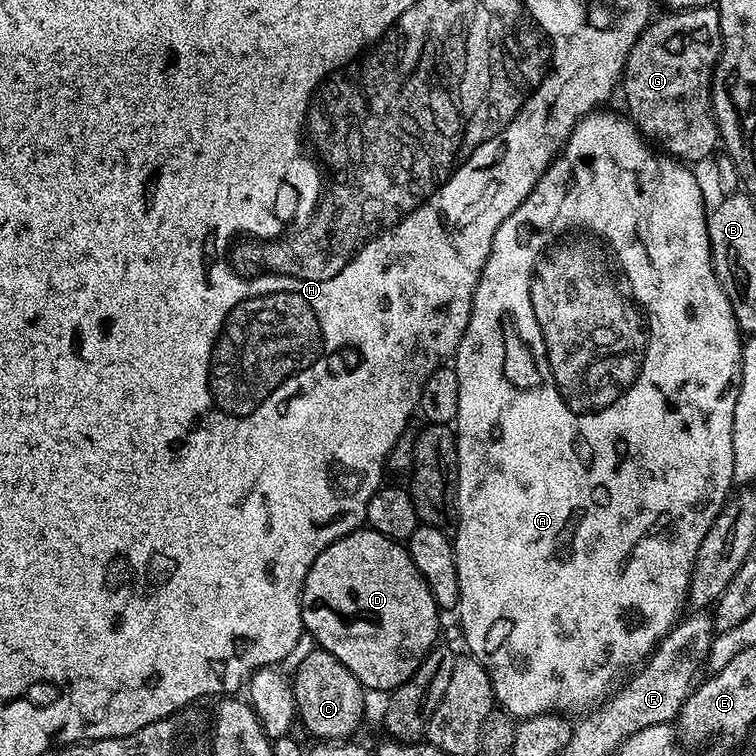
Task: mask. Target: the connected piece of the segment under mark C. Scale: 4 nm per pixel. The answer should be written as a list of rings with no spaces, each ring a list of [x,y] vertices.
[[[317,650],[299,657],[292,693],[296,699],[296,715],[309,737],[320,742],[344,742],[360,728],[364,720],[366,689],[358,678],[334,654]]]

